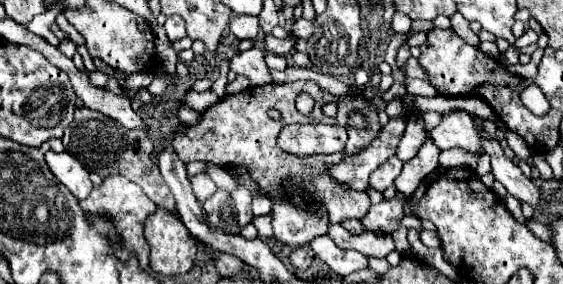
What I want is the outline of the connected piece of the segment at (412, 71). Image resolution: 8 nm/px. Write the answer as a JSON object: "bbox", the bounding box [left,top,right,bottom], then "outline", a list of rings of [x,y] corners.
{"bbox":[406,57,428,81],"outline":[[[410,57],[406,61],[406,77],[416,77],[416,79],[426,79],[428,81],[428,73],[420,67],[418,59],[414,59],[414,57]]]}

